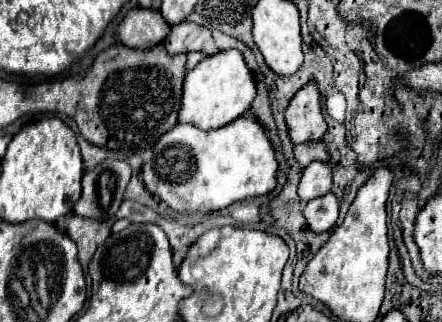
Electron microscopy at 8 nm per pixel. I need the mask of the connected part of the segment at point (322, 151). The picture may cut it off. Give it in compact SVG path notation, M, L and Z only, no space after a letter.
M324 141L300 143L294 147L294 155L302 167L310 165L312 161L330 161L330 153L328 153Z

